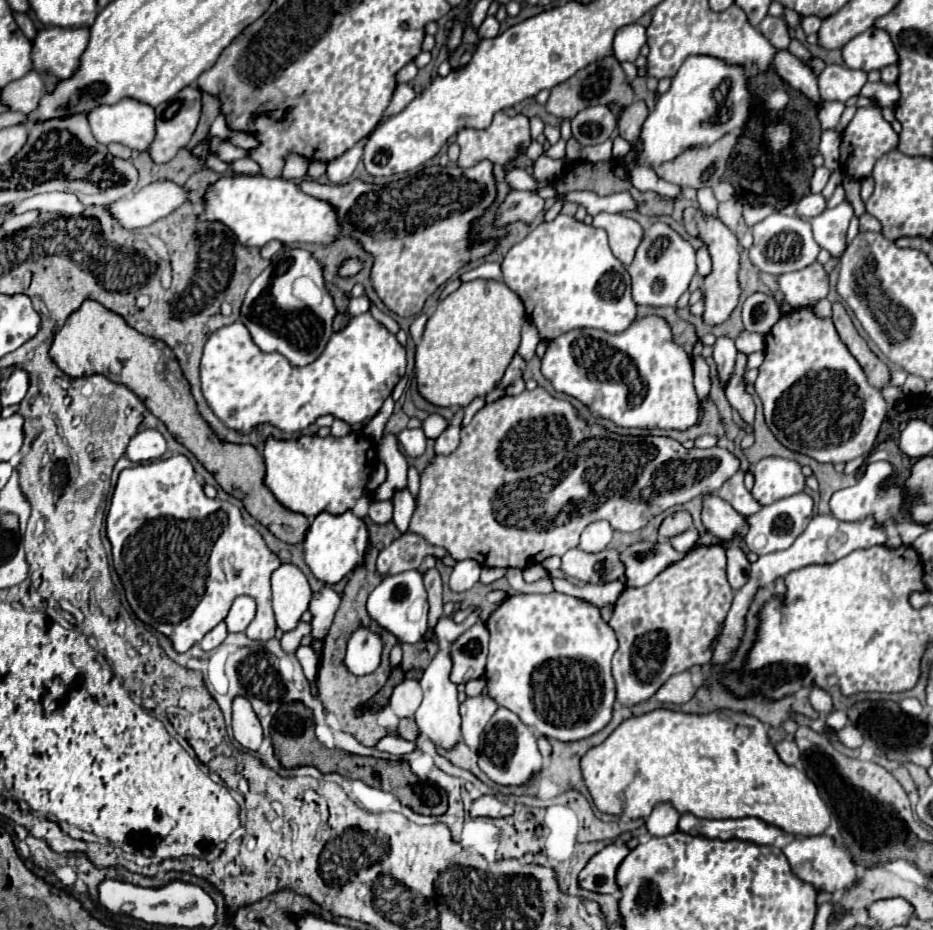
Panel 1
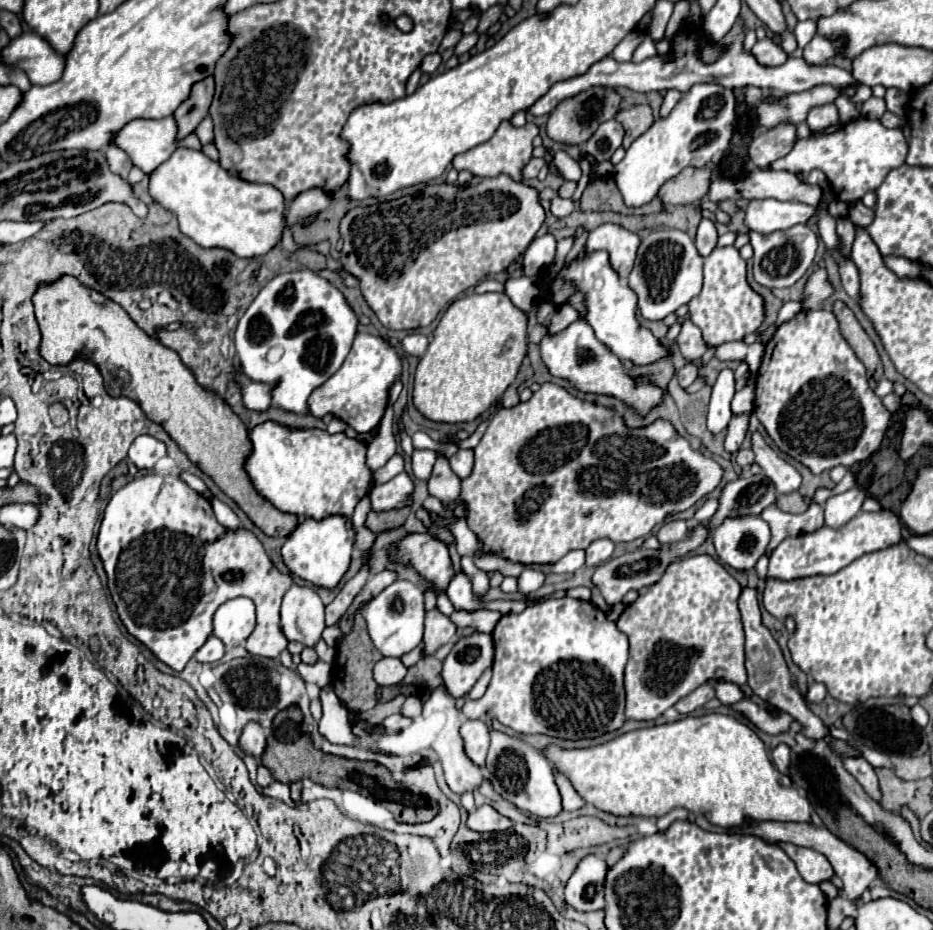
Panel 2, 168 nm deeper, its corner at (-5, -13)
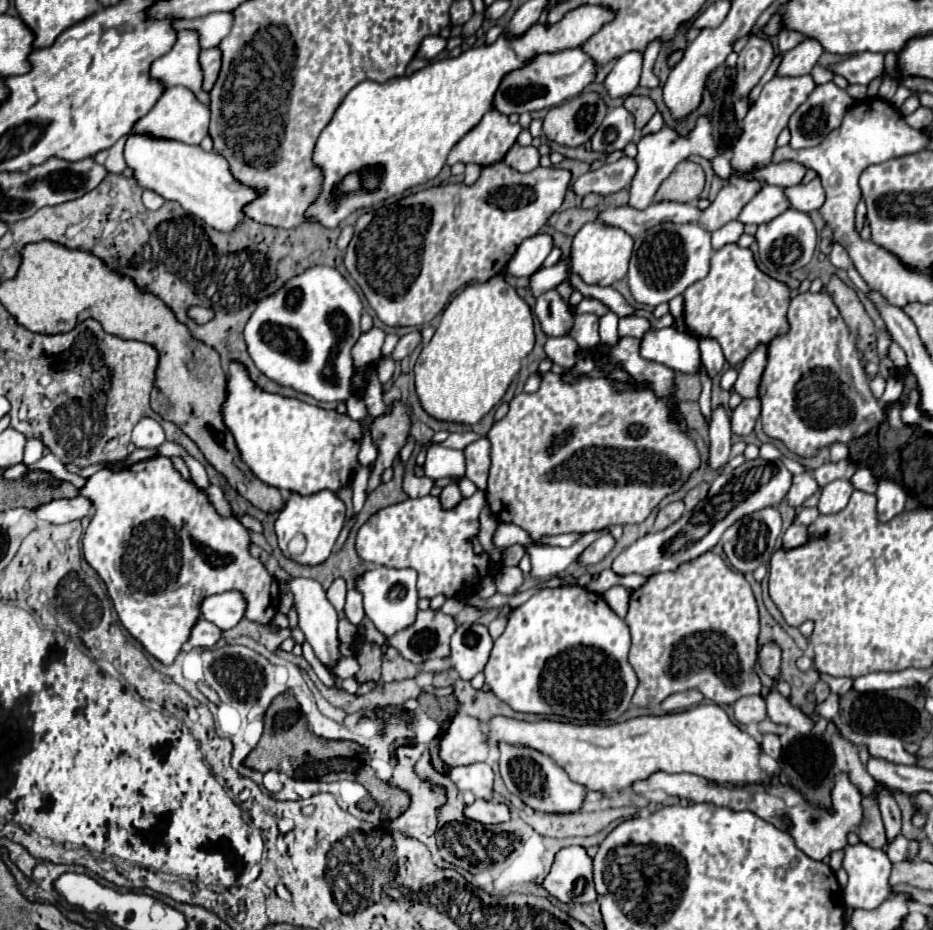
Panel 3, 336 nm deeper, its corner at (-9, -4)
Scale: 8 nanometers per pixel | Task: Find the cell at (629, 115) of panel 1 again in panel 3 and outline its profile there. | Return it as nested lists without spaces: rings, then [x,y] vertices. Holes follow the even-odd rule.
[[[631,94],[625,98],[623,106],[635,116],[635,128],[637,132],[643,130],[643,126],[651,120],[651,116],[657,112],[655,108],[655,102],[647,96],[637,96],[637,94]]]

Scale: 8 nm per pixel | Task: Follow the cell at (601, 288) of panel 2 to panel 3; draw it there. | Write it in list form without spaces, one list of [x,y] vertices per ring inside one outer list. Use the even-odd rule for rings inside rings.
[[[673,326],[661,330],[647,330],[641,338],[639,352],[645,360],[659,362],[669,366],[671,370],[681,370],[687,374],[697,372],[701,364],[697,338],[677,332],[677,328]]]

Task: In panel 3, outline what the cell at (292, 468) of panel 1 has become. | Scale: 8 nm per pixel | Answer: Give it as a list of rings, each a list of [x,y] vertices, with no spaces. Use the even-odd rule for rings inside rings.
[[[229,364],[229,380],[227,380],[227,402],[223,406],[223,420],[227,428],[233,432],[237,448],[241,452],[243,462],[251,468],[251,472],[265,484],[275,486],[279,490],[289,490],[295,494],[317,494],[319,490],[339,492],[347,488],[355,472],[359,470],[359,450],[363,438],[363,426],[351,420],[347,414],[337,414],[335,410],[323,410],[311,404],[305,404],[297,398],[285,398],[279,394],[261,392],[251,380],[243,364]]]

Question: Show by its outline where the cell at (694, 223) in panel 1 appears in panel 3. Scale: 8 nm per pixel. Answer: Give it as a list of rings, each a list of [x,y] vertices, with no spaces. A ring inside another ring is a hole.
[[[725,244],[723,248],[715,250],[711,256],[711,270],[709,270],[707,278],[691,284],[685,290],[683,298],[685,298],[687,330],[699,338],[715,338],[721,344],[725,360],[731,366],[743,362],[747,358],[747,354],[753,352],[759,342],[769,344],[775,336],[787,332],[785,312],[789,306],[789,288],[785,284],[769,278],[767,274],[763,274],[753,260],[753,252],[749,248],[741,248],[739,244]]]

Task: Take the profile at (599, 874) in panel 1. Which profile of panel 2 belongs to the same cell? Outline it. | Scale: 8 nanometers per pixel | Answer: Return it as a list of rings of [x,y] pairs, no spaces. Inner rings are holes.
[[[585,855],[565,883],[565,903],[577,911],[595,911],[605,907],[603,881],[607,863],[595,855]]]

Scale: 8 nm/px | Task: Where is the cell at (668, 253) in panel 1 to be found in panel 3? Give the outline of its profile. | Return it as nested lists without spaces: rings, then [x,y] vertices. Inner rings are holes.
[[[689,222],[689,224],[659,224],[659,226],[653,226],[651,230],[645,230],[641,236],[635,238],[635,246],[633,246],[633,256],[631,256],[631,266],[629,266],[629,288],[631,288],[631,294],[633,298],[639,302],[639,304],[645,304],[645,306],[659,306],[661,302],[669,302],[671,298],[675,298],[677,294],[683,294],[693,282],[701,280],[707,276],[709,272],[709,258],[713,254],[713,248],[711,248],[711,234],[695,224],[695,222]]]

